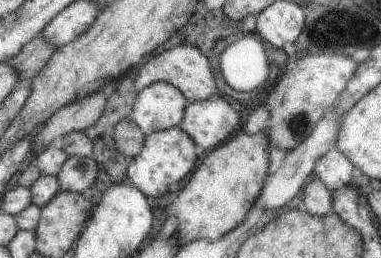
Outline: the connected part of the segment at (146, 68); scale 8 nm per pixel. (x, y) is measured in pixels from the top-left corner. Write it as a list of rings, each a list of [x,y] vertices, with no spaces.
[[[191,45],[173,46],[162,52],[157,50],[156,53],[144,59],[135,72],[133,89],[141,91],[141,89],[153,82],[173,85],[185,97],[187,102],[209,99],[217,91],[209,61],[197,47]]]

